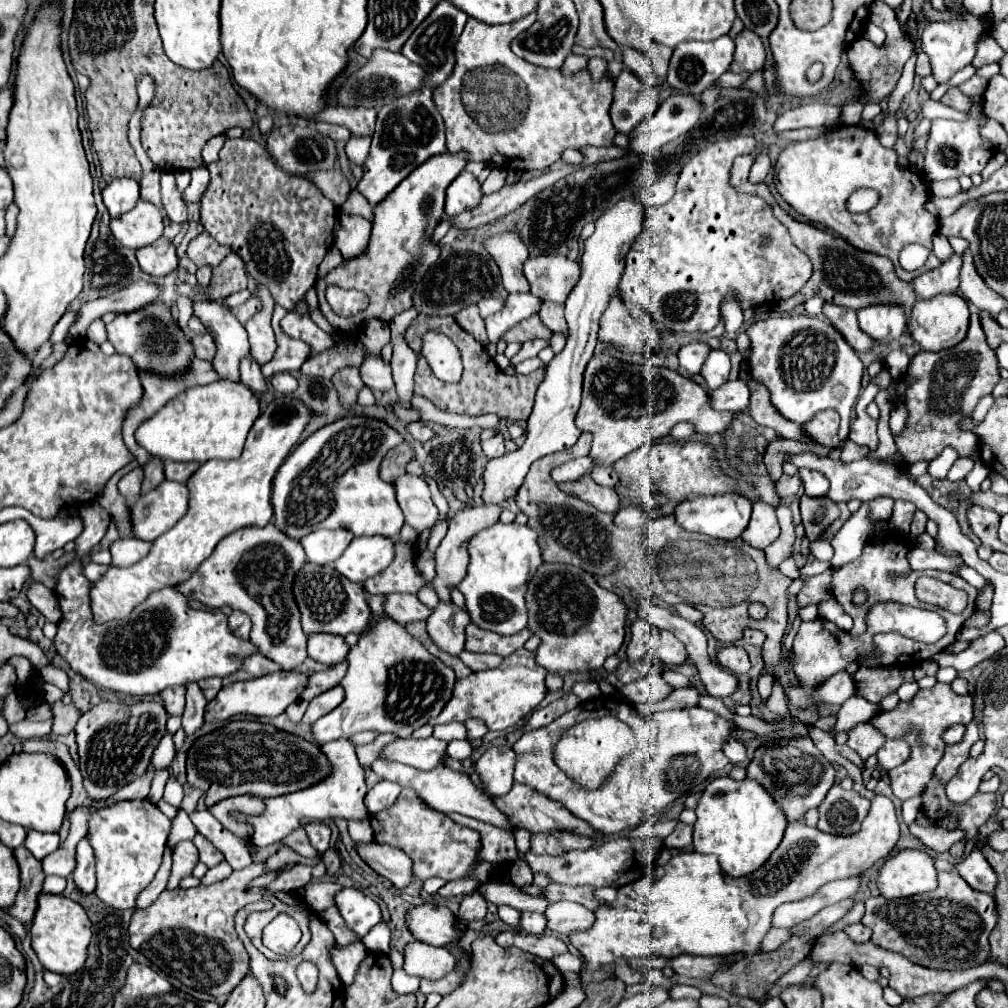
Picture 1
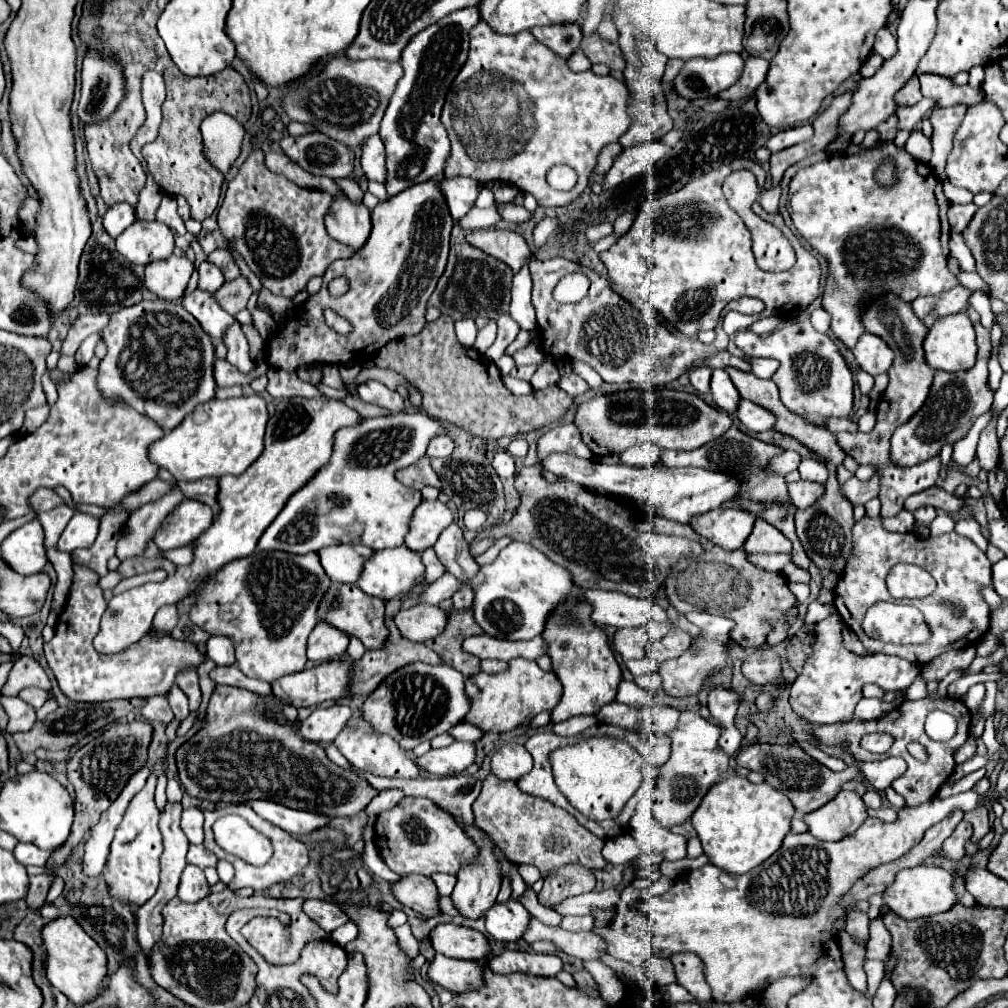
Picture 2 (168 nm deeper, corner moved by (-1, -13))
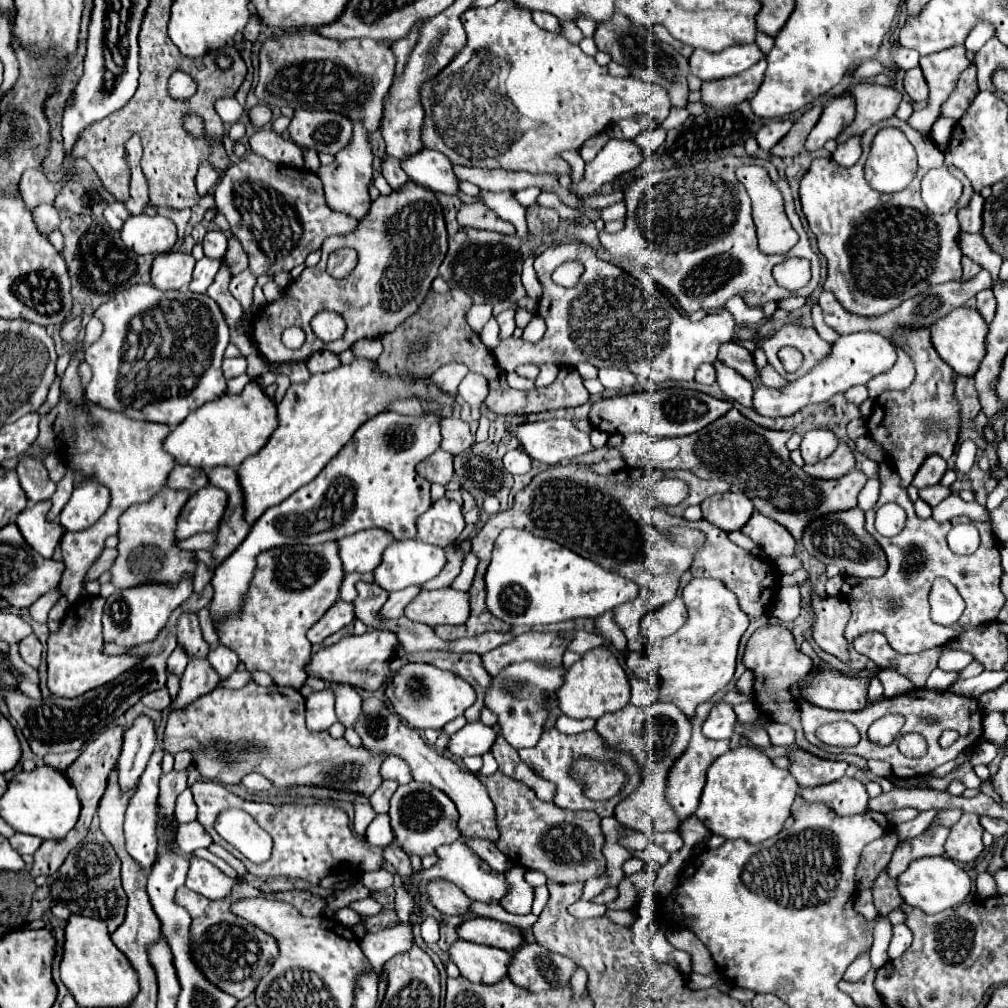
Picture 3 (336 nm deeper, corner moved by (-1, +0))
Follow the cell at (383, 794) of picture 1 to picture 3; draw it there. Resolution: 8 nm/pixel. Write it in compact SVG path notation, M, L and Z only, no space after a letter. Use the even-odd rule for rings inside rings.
M387 757L381 765L381 777L383 779L393 779L399 785L409 783L413 777L409 773L409 767L405 767L405 761L401 761L399 757Z

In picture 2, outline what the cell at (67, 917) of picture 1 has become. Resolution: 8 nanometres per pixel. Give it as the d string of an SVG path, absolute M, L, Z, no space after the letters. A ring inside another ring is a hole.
M73 916L49 922L43 928L43 944L47 948L47 980L61 990L69 1002L81 1006L99 996L107 976L107 958L101 946L77 924Z

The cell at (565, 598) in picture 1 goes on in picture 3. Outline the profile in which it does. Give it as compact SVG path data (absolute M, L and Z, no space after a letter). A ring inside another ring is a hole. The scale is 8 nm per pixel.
M595 647L583 653L581 661L573 663L565 671L565 679L561 689L557 691L557 703L563 715L573 719L585 717L601 717L603 713L617 711L629 703L629 679L621 669L617 657L607 647Z

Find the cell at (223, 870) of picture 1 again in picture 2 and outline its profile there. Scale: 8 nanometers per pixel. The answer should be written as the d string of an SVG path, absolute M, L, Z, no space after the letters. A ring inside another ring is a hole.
M219 860L217 862L217 874L219 874L219 878L221 878L221 882L225 882L225 884L229 884L231 880L233 880L233 874L235 874L235 870L233 870L233 866L231 864L227 864L225 860Z

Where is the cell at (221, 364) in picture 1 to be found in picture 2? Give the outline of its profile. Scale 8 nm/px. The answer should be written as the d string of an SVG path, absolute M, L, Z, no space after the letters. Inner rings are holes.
M195 288L193 292L187 292L183 296L183 308L187 312L191 312L201 322L203 330L207 334L211 334L213 338L221 338L235 320L231 314L221 310L221 306L217 306L213 292L205 292L199 288Z

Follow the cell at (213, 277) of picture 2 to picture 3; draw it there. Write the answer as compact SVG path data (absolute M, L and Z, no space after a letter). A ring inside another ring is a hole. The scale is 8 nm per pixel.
M209 231L203 241L203 251L211 259L223 259L227 249L227 237L221 231Z

